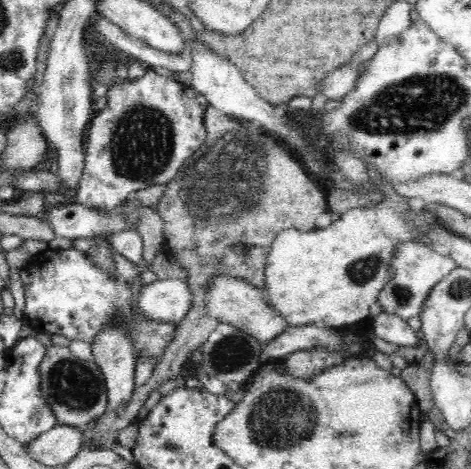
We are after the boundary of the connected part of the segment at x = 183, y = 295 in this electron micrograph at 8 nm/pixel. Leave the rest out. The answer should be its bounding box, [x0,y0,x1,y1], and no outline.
[139,279,194,324]

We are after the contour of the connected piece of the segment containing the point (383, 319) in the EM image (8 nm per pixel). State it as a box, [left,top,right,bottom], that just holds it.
[371,313,418,347]

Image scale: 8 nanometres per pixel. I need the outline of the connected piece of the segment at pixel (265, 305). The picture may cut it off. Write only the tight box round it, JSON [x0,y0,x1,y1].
[207,277,288,346]

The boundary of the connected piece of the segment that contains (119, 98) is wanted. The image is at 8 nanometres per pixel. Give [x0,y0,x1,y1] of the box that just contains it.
[76,59,209,210]

